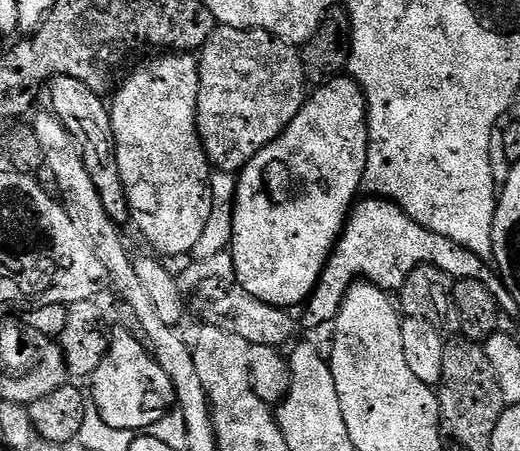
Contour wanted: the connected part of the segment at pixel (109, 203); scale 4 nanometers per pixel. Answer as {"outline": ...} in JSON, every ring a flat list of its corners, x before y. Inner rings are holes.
{"outline":[[57,75,51,80,52,104,50,110,63,123,65,129,76,140,80,154,84,156,84,164,90,173,90,181,94,181,94,189,98,189,98,197,102,197,102,205,106,205,106,213,117,225,127,224,130,219,128,202,124,186,118,173,116,148,112,141,112,117,110,107,101,96,95,95,82,81,74,81,74,77]]}

